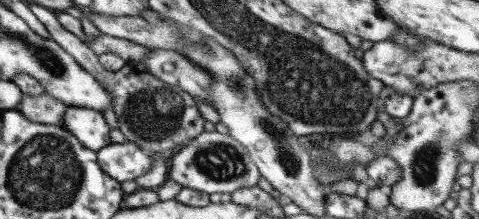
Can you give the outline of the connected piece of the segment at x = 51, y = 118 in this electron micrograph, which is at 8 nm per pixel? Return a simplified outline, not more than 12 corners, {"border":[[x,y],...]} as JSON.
{"border":[[23,93],[18,110],[32,122],[61,125],[68,105]]}

